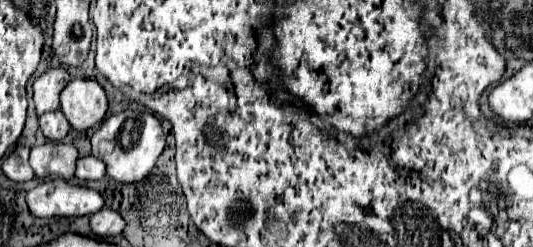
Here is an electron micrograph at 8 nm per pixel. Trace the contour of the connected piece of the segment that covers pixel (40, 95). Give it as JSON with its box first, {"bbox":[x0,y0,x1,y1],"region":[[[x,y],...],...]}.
{"bbox":[32,66,70,116],"region":[[[62,66],[50,68],[34,80],[32,90],[34,90],[34,106],[38,116],[60,108],[60,92],[68,82],[70,82],[70,74]]]}

